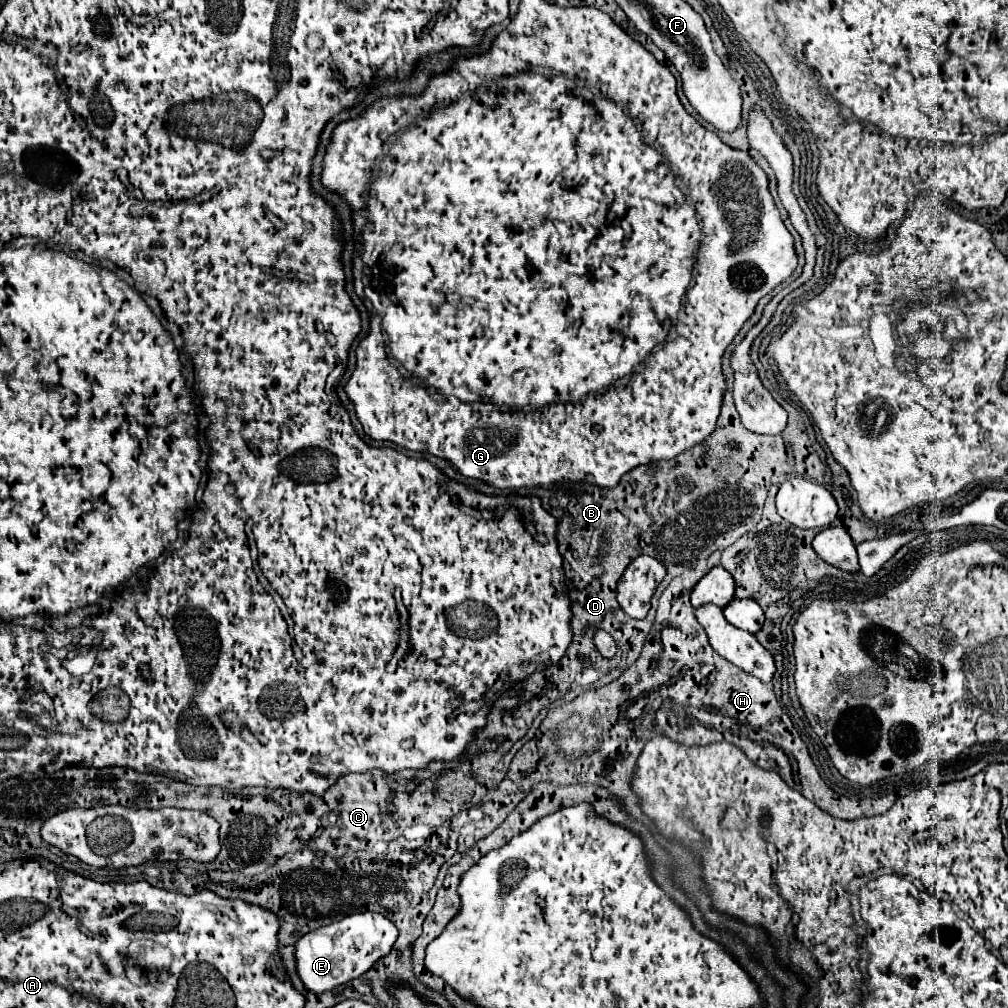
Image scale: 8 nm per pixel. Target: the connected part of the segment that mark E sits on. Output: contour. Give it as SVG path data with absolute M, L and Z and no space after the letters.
M354 913L338 923L320 927L314 933L300 937L296 943L298 975L308 991L324 993L342 983L358 979L374 967L376 961L384 959L398 939L396 925L380 913Z

